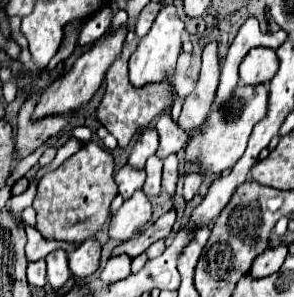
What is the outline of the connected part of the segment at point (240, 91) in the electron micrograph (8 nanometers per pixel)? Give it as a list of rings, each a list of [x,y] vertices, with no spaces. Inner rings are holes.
[[[238,85],[234,89],[234,97],[222,105],[222,109],[212,111],[204,125],[190,135],[190,141],[186,145],[186,155],[184,155],[184,165],[186,173],[214,173],[220,175],[224,169],[234,167],[234,163],[242,157],[248,137],[252,133],[252,127],[266,115],[266,105],[268,105],[268,89],[264,85],[248,87],[248,85]]]

